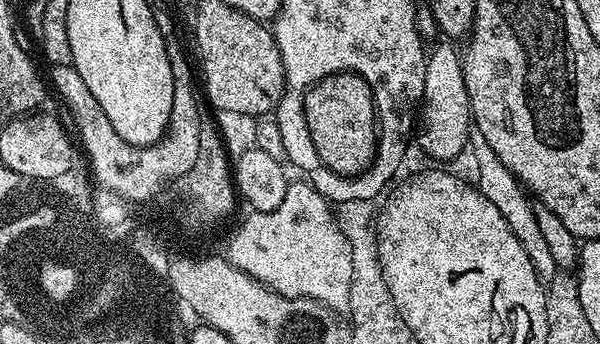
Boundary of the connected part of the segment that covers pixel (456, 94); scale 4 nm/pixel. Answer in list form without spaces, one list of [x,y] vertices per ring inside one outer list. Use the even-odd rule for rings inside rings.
[[[443,40],[443,43],[427,55],[427,71],[425,72],[425,92],[423,101],[417,111],[417,135],[419,134],[419,146],[431,158],[436,158],[436,163],[446,164],[460,157],[462,150],[469,142],[469,135],[473,129],[471,117],[471,105],[469,104],[469,92],[465,92],[465,76],[463,75],[463,63],[458,49],[454,50],[452,43]]]

